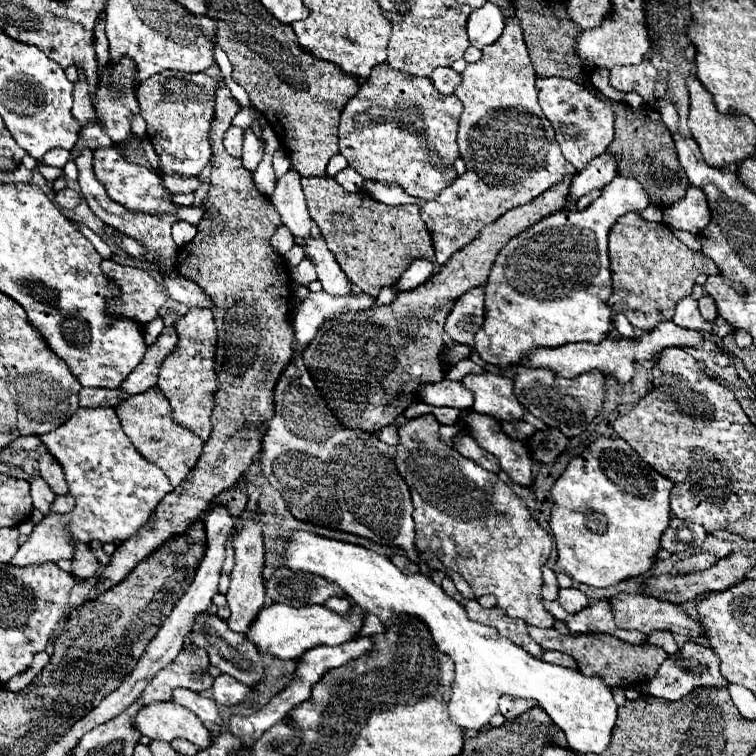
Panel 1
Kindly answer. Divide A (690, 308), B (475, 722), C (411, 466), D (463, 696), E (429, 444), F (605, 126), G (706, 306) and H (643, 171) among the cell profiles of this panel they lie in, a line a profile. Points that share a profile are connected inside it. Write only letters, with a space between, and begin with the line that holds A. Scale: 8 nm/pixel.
A
B D
C E
F
G
H

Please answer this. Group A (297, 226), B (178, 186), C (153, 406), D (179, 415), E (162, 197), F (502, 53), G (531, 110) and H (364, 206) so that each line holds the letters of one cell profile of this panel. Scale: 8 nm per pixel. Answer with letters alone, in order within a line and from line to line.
A
B
C
D
E
F G
H

